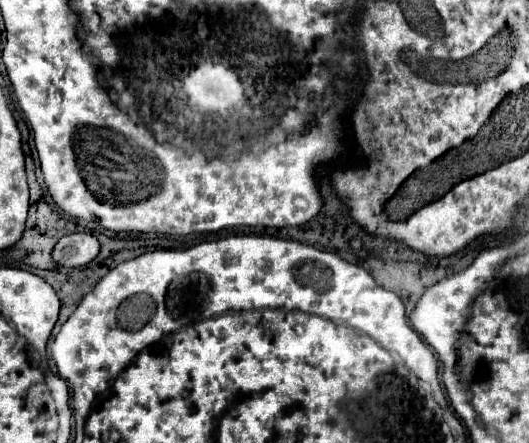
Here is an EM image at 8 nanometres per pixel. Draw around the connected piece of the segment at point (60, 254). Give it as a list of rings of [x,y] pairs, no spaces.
[[[91,234],[63,236],[53,248],[53,260],[61,266],[83,266],[99,254],[99,242]]]

